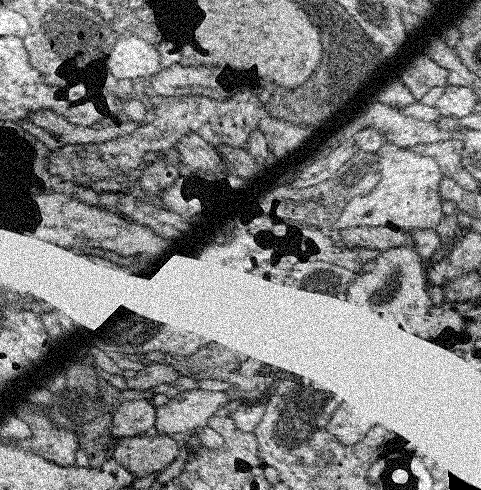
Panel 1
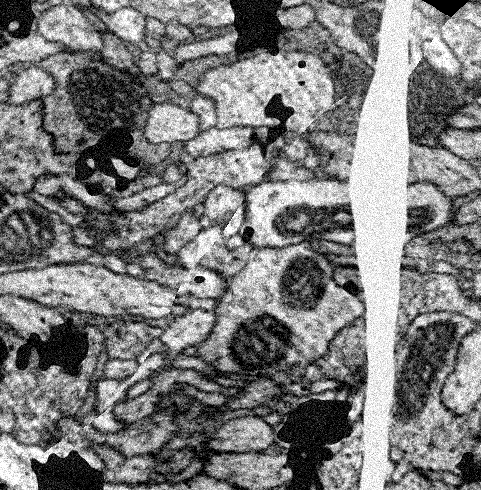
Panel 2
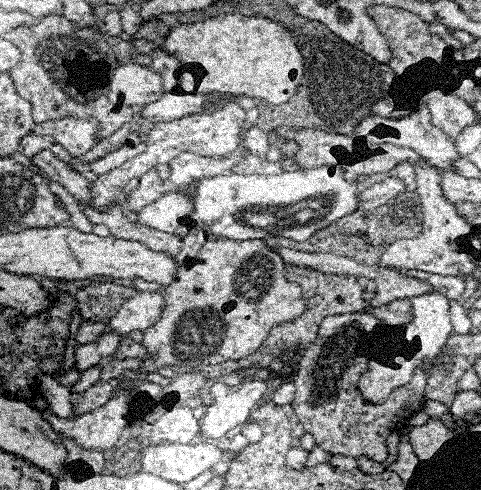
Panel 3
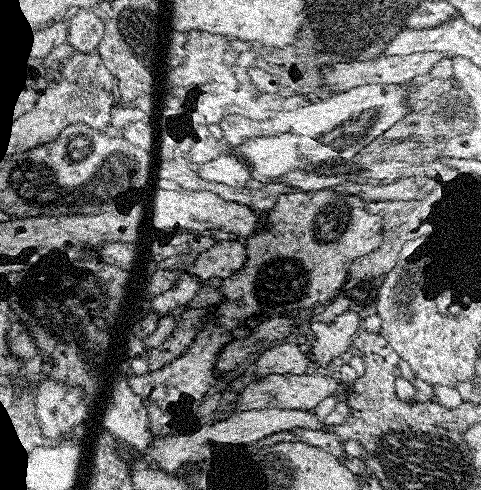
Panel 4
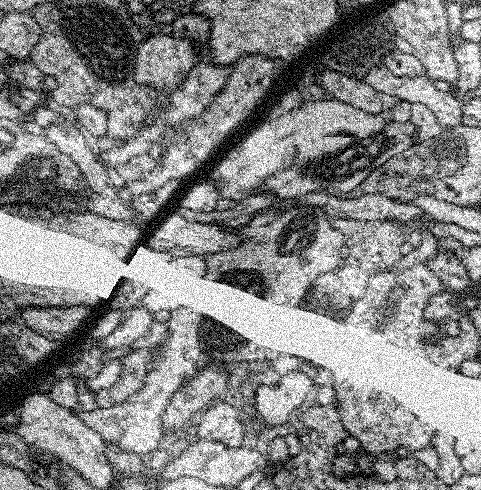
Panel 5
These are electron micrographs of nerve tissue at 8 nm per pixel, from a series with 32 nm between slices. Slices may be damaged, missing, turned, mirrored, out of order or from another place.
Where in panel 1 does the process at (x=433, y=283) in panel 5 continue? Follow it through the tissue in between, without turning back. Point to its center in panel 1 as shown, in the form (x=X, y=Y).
(x=310, y=464)

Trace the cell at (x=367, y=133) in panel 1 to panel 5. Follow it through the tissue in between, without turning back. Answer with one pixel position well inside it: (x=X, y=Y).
(x=402, y=113)

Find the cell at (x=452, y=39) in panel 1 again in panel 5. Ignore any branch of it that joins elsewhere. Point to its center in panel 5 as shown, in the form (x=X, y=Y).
(x=473, y=31)

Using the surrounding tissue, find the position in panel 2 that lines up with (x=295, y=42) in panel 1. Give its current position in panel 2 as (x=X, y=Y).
(x=310, y=95)

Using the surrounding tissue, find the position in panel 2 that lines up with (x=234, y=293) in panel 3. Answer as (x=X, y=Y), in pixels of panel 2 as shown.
(x=285, y=301)

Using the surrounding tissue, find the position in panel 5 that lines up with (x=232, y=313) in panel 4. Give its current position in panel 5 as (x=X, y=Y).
(x=179, y=353)

